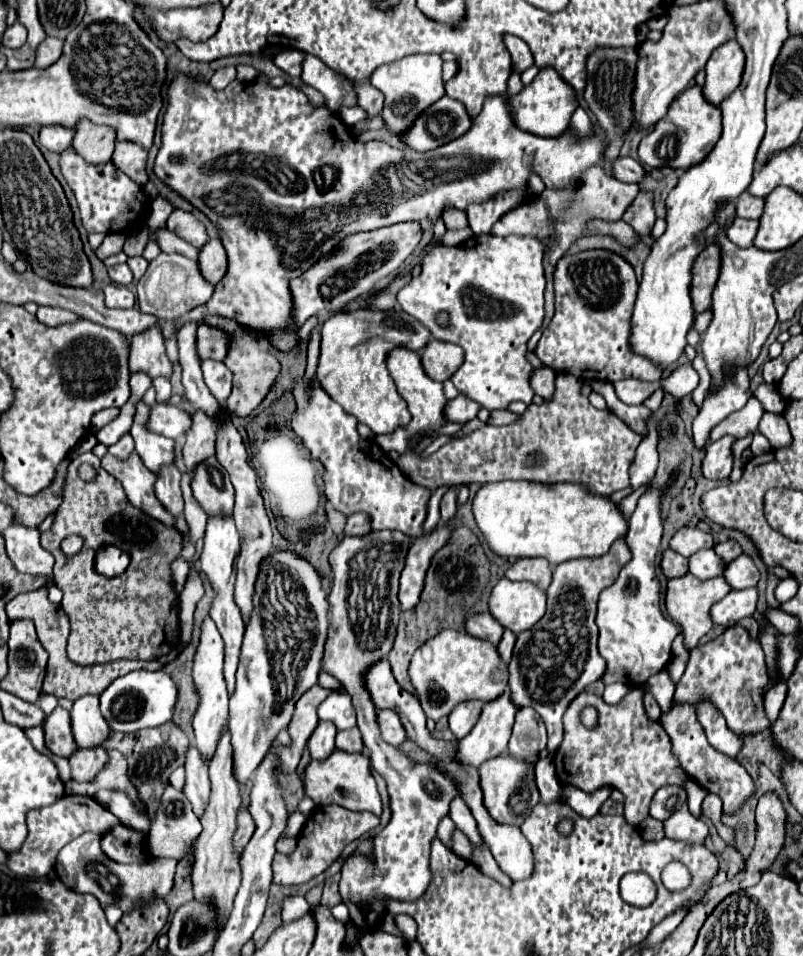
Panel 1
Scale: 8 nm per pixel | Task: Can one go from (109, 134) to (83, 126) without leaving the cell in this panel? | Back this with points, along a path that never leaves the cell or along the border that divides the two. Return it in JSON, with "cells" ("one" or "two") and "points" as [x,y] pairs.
{"cells":"one","points":[[100,132]]}

